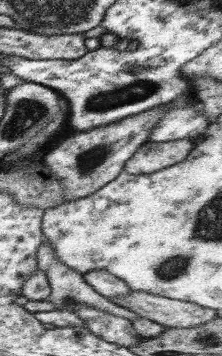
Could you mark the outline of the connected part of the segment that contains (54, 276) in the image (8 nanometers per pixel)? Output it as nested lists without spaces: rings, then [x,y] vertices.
[[[48,240],[41,245],[37,252],[37,259],[40,268],[48,274],[53,293],[47,300],[54,303],[54,307],[63,311],[70,307],[68,303],[84,303],[88,307],[94,307],[98,311],[106,311],[110,315],[118,315],[118,317],[123,317],[131,322],[141,319],[134,311],[116,305],[109,298],[100,295],[86,282],[81,273],[64,265],[56,256],[54,248]]]

